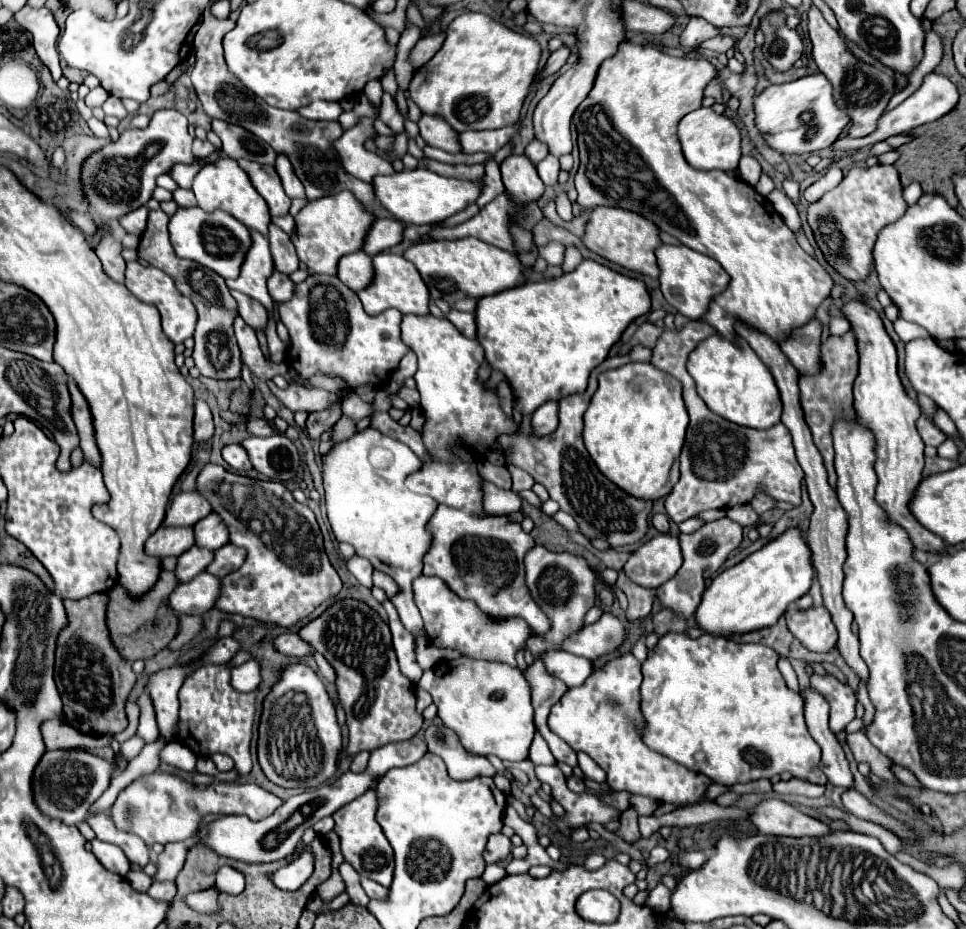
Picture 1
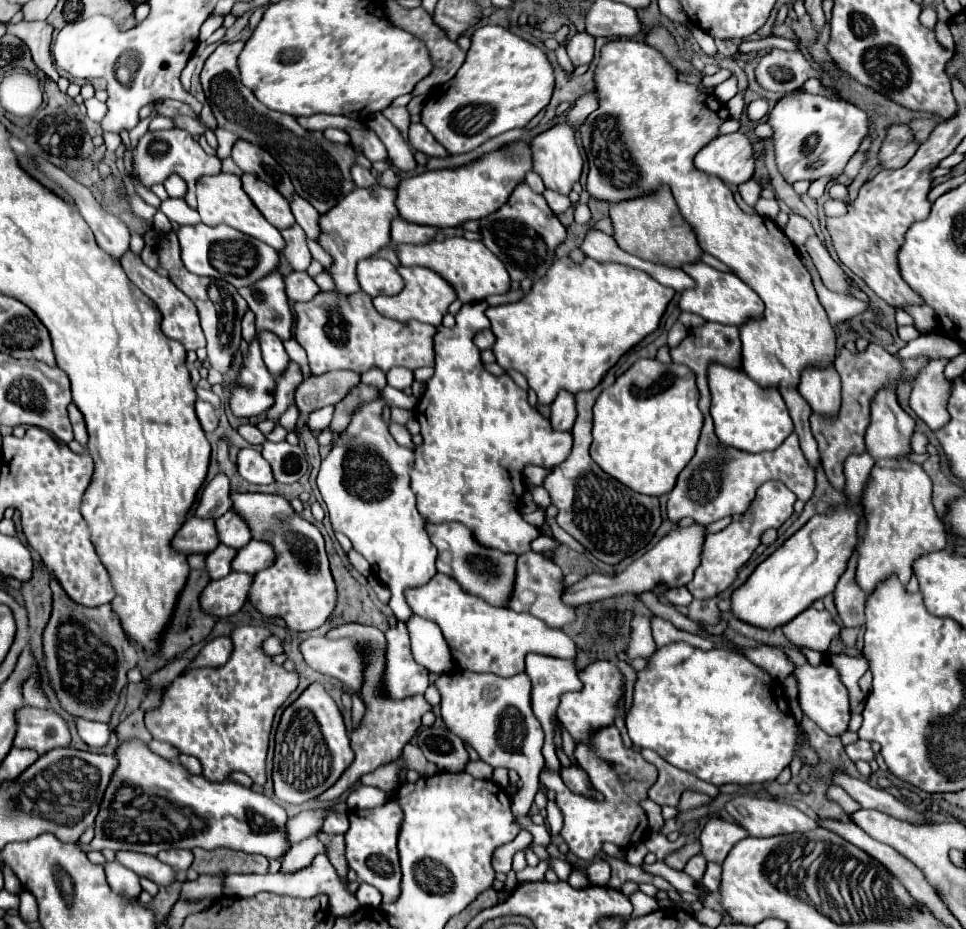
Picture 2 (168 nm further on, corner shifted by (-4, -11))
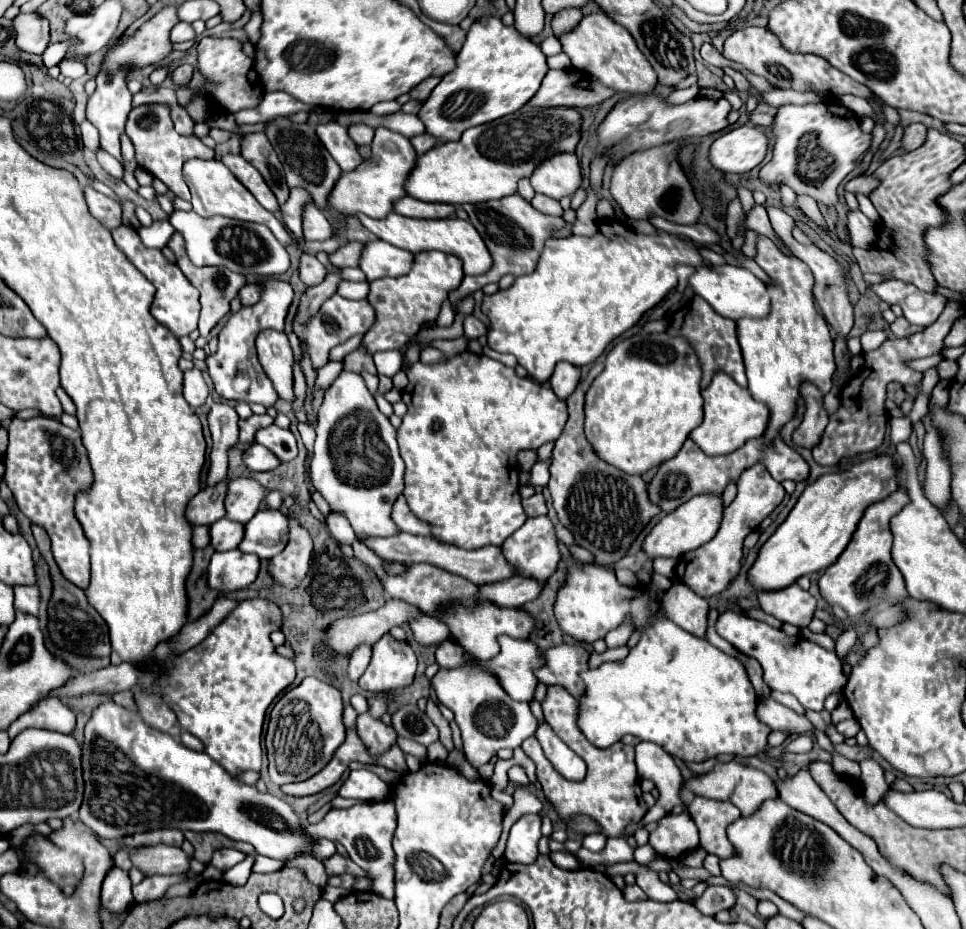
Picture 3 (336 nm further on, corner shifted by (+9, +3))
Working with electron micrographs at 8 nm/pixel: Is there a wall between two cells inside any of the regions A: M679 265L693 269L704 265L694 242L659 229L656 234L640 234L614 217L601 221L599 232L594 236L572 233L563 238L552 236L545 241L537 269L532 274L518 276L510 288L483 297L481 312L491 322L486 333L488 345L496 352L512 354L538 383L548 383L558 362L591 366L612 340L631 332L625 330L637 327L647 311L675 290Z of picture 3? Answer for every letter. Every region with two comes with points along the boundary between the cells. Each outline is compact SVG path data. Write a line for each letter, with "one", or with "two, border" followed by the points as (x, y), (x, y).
A: one

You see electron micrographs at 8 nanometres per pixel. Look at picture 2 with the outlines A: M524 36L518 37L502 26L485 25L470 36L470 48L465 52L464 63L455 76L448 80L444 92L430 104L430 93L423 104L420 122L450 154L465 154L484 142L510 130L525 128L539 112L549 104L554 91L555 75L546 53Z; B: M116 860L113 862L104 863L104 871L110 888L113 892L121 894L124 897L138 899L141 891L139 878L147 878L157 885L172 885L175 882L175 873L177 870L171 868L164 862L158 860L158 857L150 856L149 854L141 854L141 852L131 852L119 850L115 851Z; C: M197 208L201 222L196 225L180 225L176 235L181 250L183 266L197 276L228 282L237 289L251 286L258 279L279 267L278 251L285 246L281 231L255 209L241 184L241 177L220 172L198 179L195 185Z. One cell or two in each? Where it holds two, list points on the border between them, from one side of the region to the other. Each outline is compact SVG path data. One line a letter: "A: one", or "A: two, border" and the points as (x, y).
A: one
B: two, border (115, 861), (129, 867), (139, 877)
C: two, border (202, 223), (211, 226), (217, 224), (230, 225), (247, 235), (264, 241), (277, 252)

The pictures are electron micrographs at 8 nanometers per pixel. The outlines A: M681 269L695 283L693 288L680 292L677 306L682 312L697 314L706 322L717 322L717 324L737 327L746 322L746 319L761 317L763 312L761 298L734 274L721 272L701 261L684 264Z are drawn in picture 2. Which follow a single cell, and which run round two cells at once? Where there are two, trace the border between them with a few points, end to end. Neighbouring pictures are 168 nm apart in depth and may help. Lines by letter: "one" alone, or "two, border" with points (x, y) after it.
A: one

